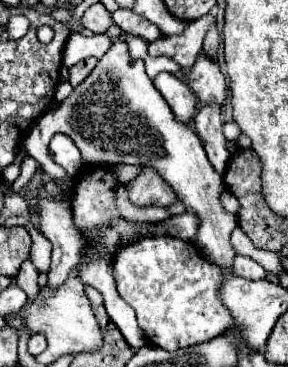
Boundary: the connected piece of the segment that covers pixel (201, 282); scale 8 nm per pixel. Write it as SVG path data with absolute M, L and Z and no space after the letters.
M140 238L134 244L126 244L116 256L114 276L120 296L134 308L146 338L164 350L208 342L232 326L232 316L218 298L220 270L204 260L190 242Z

